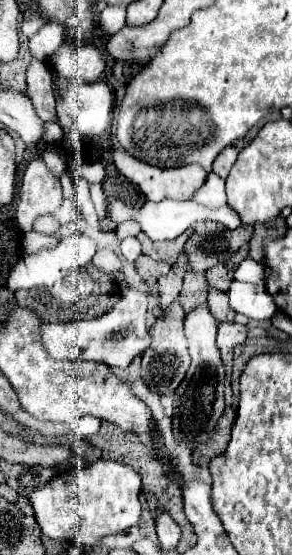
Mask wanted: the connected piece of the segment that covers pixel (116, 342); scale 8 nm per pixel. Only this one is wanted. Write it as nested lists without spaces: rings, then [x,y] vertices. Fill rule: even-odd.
[[[127,289],[121,293],[117,305],[97,319],[41,325],[41,343],[53,359],[91,359],[105,363],[109,367],[123,369],[133,361],[133,357],[141,355],[141,351],[149,347],[145,313],[147,313],[147,295],[141,291]]]

